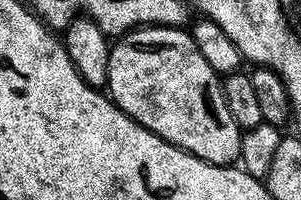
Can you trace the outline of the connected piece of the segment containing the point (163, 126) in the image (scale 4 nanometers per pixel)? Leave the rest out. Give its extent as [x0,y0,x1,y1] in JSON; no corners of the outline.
[106,28,242,166]

